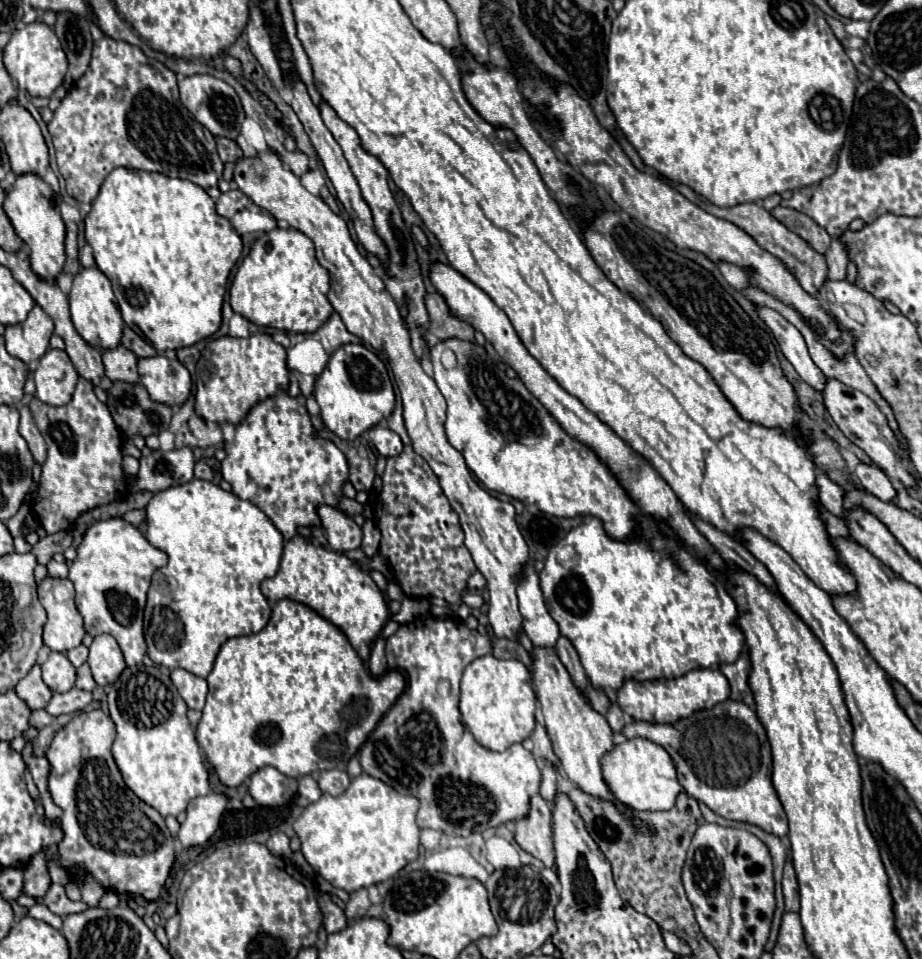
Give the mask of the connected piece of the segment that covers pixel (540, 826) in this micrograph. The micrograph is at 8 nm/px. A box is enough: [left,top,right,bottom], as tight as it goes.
[514,794,554,866]

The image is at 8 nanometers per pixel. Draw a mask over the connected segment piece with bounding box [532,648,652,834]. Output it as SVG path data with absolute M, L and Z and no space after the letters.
M534 648L534 692L538 702L542 704L542 714L544 714L544 722L546 722L546 730L548 736L552 740L554 746L554 754L558 756L564 772L568 774L568 778L586 794L600 798L600 800L608 800L614 806L622 808L624 818L630 822L630 826L636 832L652 832L652 828L636 818L632 812L632 808L624 806L620 800L614 798L614 794L610 792L604 776L602 776L602 756L608 754L614 748L614 738L612 738L612 730L606 722L604 716L600 716L586 700L584 696L576 690L576 686L572 684L566 668L562 666L560 658L556 656L556 650L552 648Z

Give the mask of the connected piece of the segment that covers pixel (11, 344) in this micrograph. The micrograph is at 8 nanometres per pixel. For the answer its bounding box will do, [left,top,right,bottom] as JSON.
[6,306,54,364]

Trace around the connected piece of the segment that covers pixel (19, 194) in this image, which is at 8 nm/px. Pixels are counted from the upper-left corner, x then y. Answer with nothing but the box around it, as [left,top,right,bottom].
[4,174,66,282]

